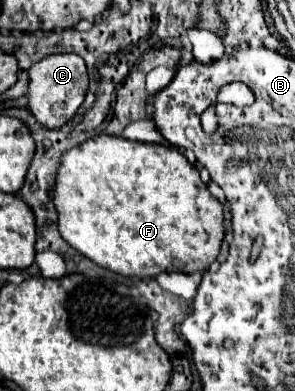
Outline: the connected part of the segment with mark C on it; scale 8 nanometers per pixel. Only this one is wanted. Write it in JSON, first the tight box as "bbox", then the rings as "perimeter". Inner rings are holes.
{"bbox":[28,53,88,129],"perimeter":[[[54,53],[38,63],[34,63],[28,71],[28,111],[34,119],[46,129],[58,129],[68,123],[76,109],[82,105],[88,91],[88,73],[84,67],[84,59],[68,53]]]}

